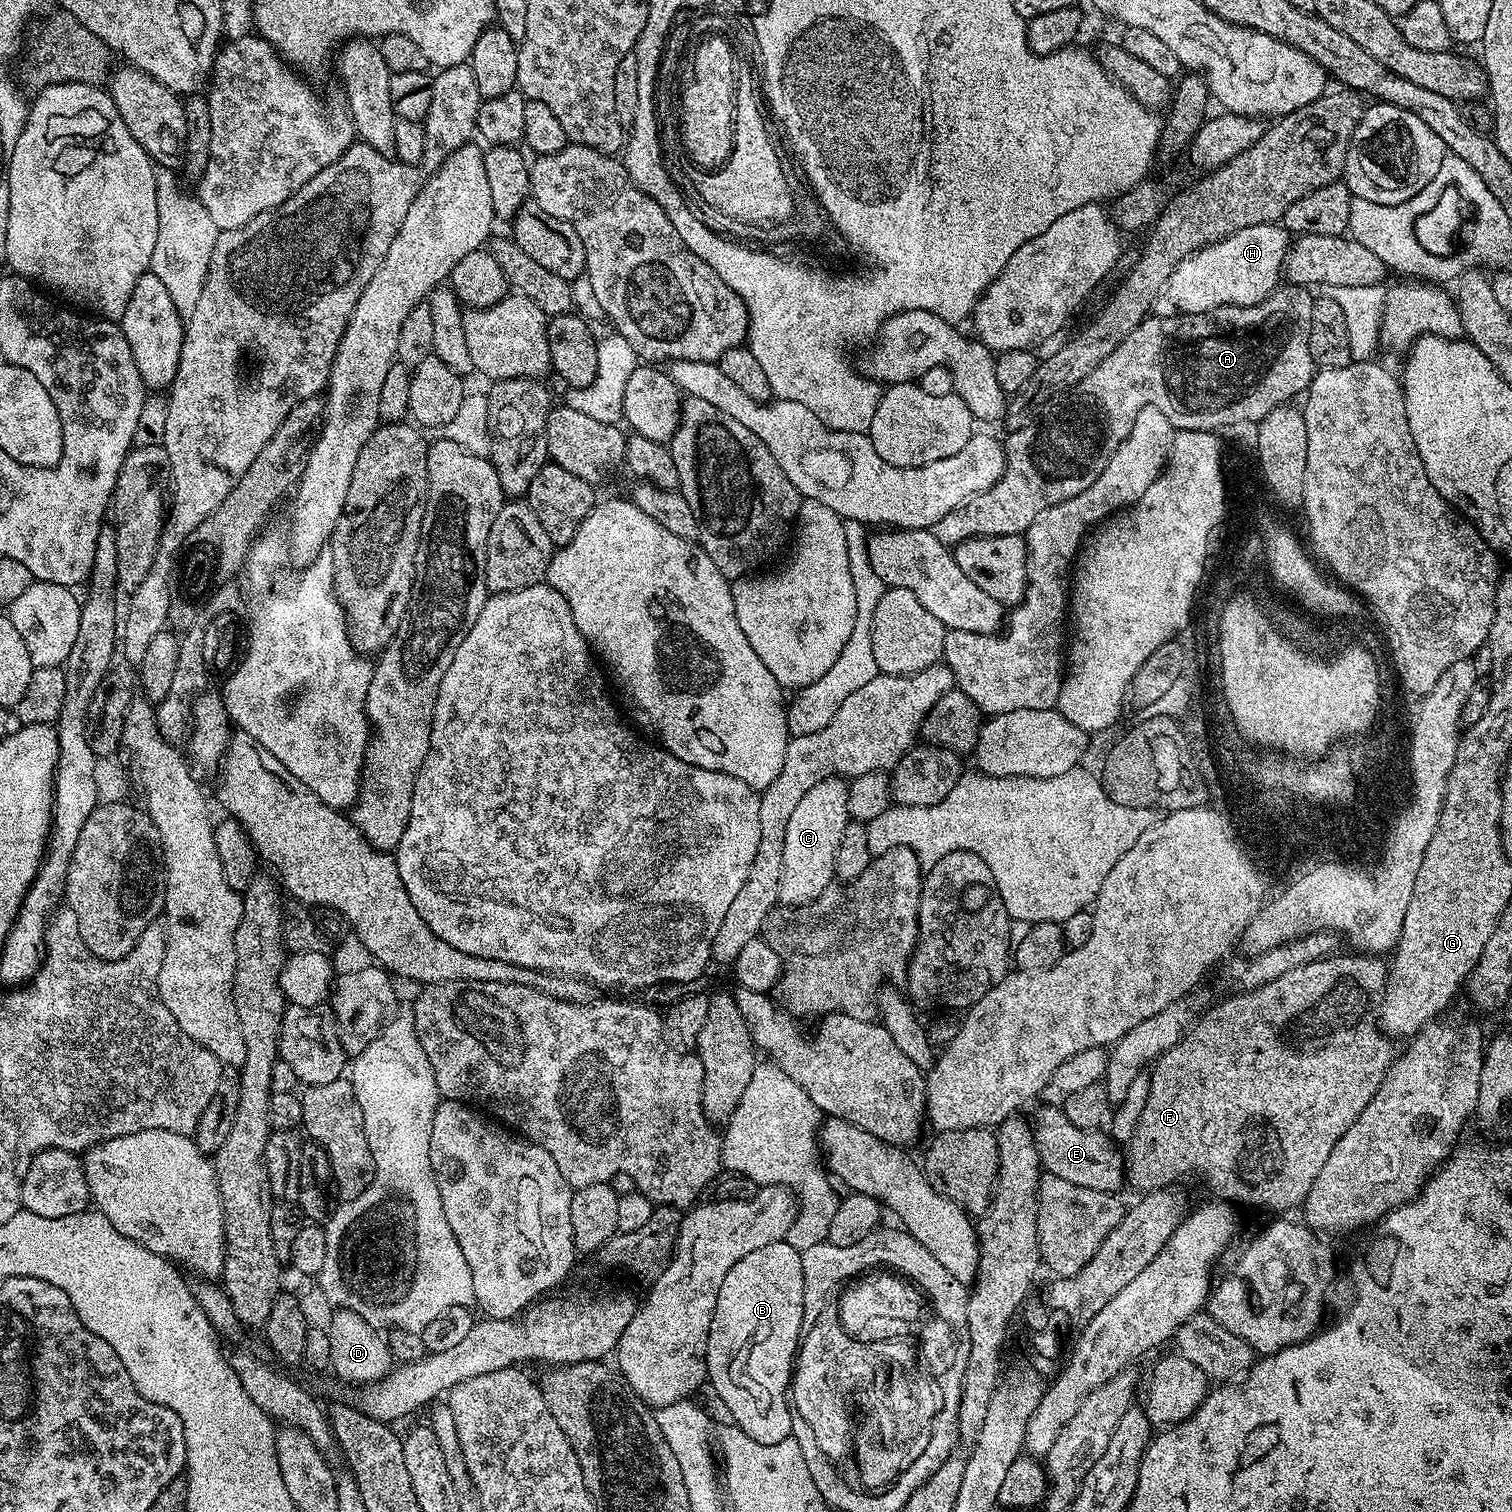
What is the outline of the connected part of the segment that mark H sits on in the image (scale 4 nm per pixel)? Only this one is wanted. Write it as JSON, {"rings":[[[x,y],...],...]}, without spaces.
{"rings":[[[1279,223],[1246,226],[1246,230],[1238,230],[1218,242],[1207,244],[1202,250],[1190,254],[1182,262],[1178,262],[1174,274],[1170,274],[1170,278],[1166,278],[1164,287],[1156,293],[1155,315],[1202,314],[1231,304],[1234,306],[1254,306],[1258,302],[1262,302],[1272,292],[1275,292],[1281,283],[1284,260],[1288,257],[1289,247],[1290,233]]]}

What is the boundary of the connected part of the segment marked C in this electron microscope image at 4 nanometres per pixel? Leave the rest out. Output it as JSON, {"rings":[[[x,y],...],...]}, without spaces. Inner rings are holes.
{"rings":[[[843,779],[818,782],[818,786],[798,802],[794,814],[790,814],[790,822],[786,822],[786,838],[782,846],[781,905],[813,904],[829,888],[836,875],[834,858],[838,854],[838,842],[842,842],[842,834],[846,834],[849,822],[848,784]]]}

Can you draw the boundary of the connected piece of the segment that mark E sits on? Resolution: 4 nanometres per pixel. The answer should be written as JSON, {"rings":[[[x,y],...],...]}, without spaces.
{"rings":[[[1059,1107],[1038,1109],[1031,1126],[1040,1155],[1040,1167],[1047,1175],[1066,1178],[1066,1182],[1074,1182],[1074,1186],[1086,1186],[1099,1192],[1116,1194],[1121,1191],[1120,1187],[1125,1187],[1125,1157],[1103,1131],[1074,1126]]]}

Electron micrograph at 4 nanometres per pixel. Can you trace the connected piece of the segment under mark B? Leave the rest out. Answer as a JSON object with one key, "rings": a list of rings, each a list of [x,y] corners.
{"rings":[[[787,1239],[758,1246],[746,1258],[734,1262],[718,1290],[714,1318],[710,1322],[706,1366],[707,1383],[712,1383],[718,1399],[732,1415],[731,1423],[741,1428],[754,1442],[777,1444],[791,1436],[790,1385],[802,1333],[806,1328],[806,1309],[802,1306],[801,1252],[788,1244]]]}

